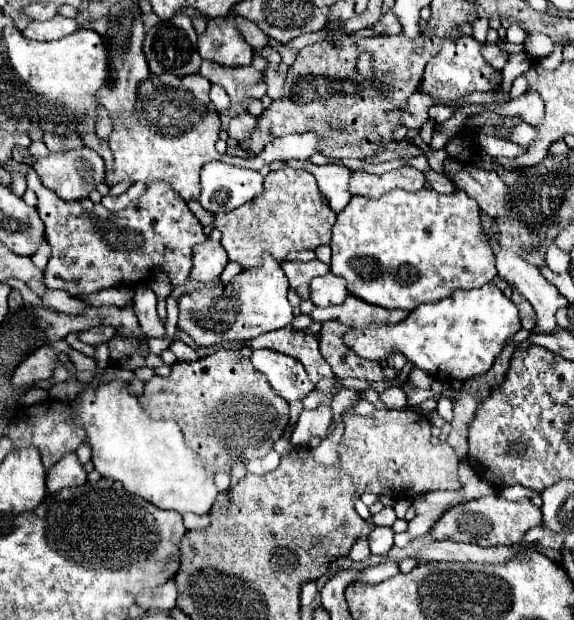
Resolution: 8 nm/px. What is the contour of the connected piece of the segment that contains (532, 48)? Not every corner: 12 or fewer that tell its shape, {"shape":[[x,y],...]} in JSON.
{"shape":[[529,34],[524,42],[531,58],[543,58],[554,50],[544,34]]}

